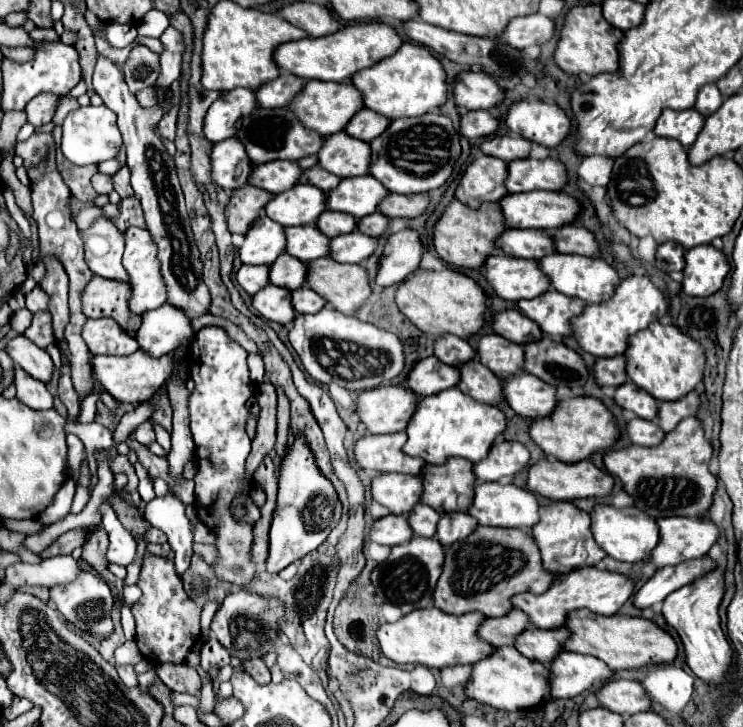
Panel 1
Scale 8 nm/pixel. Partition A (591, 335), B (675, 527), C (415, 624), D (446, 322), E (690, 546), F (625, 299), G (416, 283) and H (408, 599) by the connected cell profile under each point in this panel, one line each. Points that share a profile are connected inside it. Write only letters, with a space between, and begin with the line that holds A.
A F
B E
C
D G
H

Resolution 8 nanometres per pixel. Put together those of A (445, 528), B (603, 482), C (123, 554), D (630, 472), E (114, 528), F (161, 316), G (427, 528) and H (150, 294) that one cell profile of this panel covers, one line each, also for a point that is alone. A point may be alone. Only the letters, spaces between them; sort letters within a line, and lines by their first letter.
A
B
C E
D
F
G
H

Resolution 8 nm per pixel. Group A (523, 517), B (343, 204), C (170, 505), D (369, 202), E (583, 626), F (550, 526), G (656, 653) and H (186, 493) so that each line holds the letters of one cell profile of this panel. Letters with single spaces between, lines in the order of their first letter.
A
B D
C
E G
F
H

